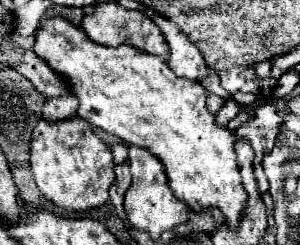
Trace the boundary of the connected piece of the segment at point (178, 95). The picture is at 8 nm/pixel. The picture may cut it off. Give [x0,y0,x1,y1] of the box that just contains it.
[33,17,247,229]

